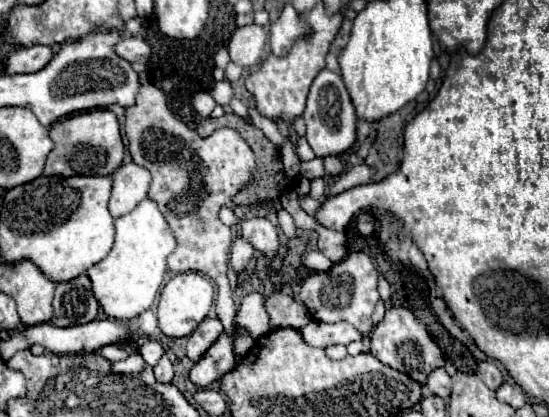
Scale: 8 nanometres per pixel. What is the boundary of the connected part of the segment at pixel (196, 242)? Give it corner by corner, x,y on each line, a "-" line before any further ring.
140,88
136,104
126,108
128,150
132,160
152,172
148,198
156,200
166,222
178,240
176,252
168,256
172,272
196,270
210,276
218,284
216,316
228,332
234,332
234,294
228,284
228,254
232,246
232,230
218,218
220,208
234,210
234,194
252,182
258,168
256,156
248,142
234,130
216,130
208,138
200,138
194,128
186,126
176,114
160,88

